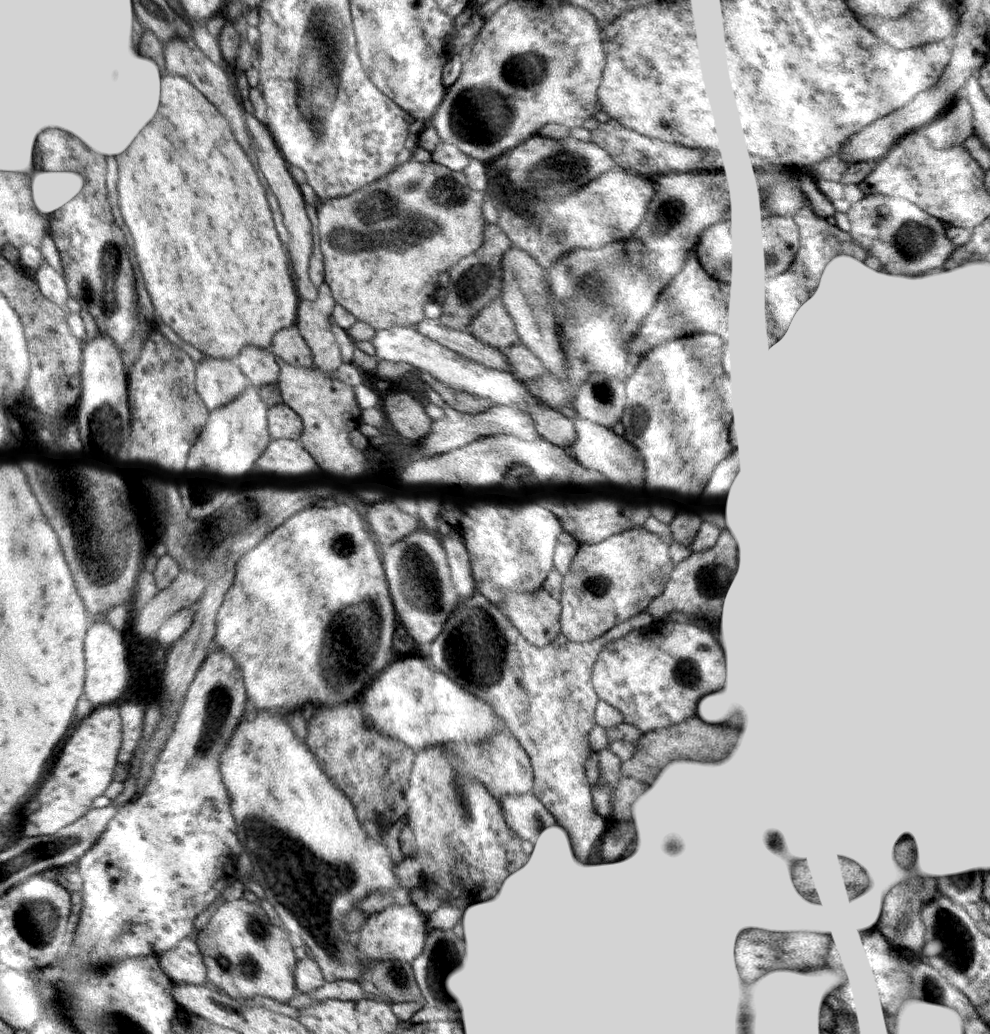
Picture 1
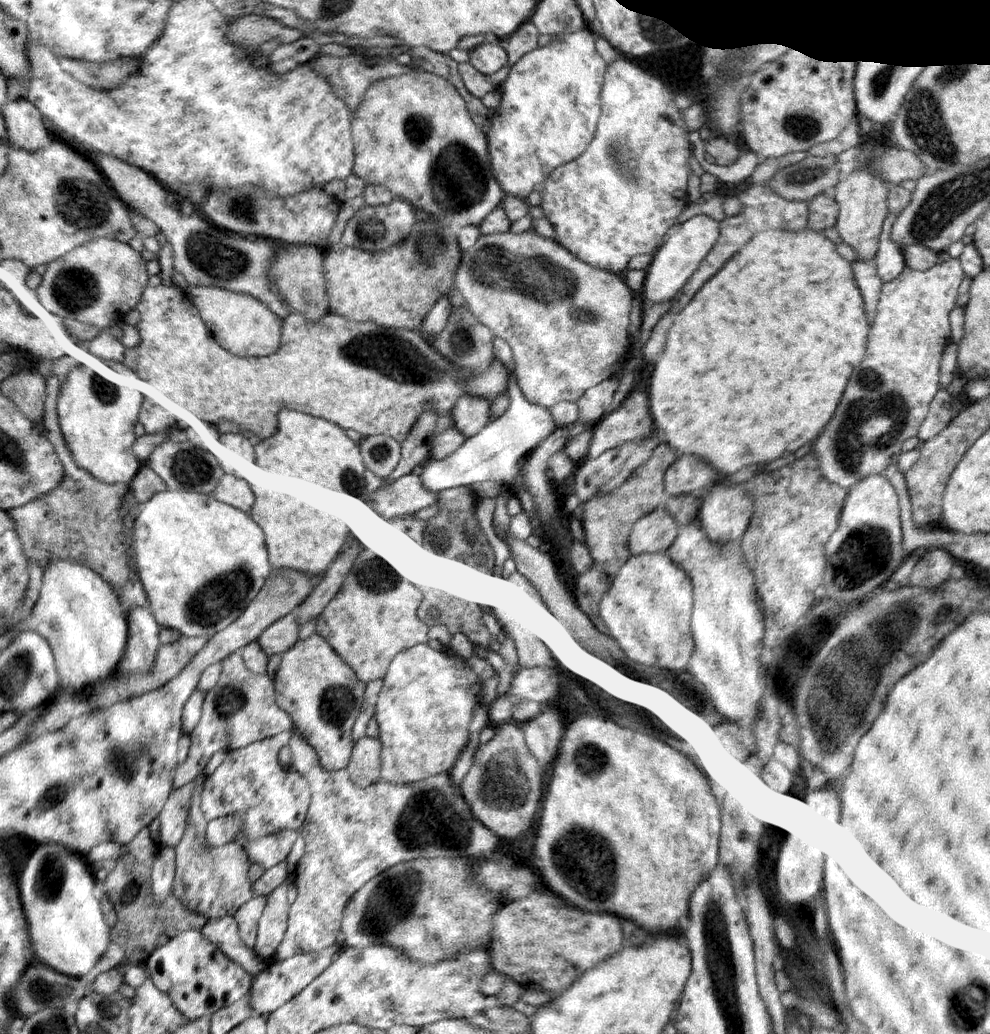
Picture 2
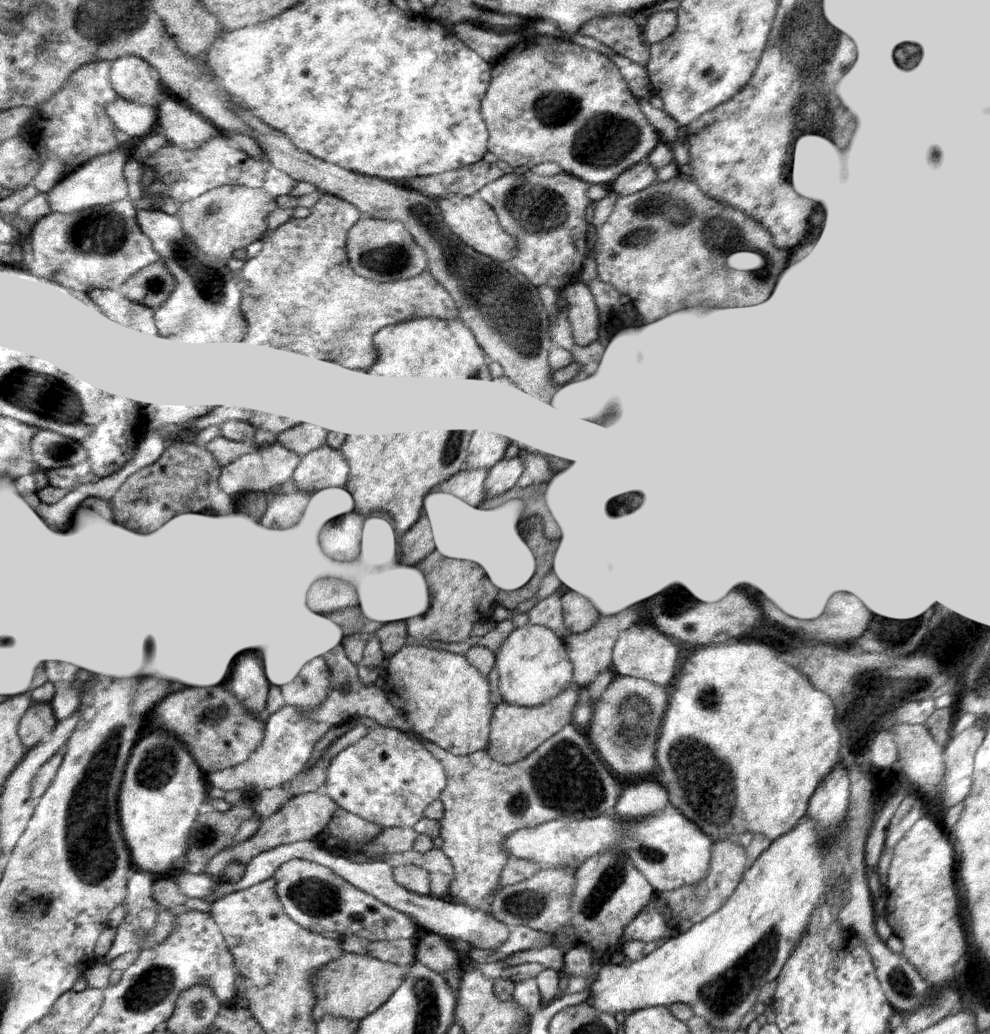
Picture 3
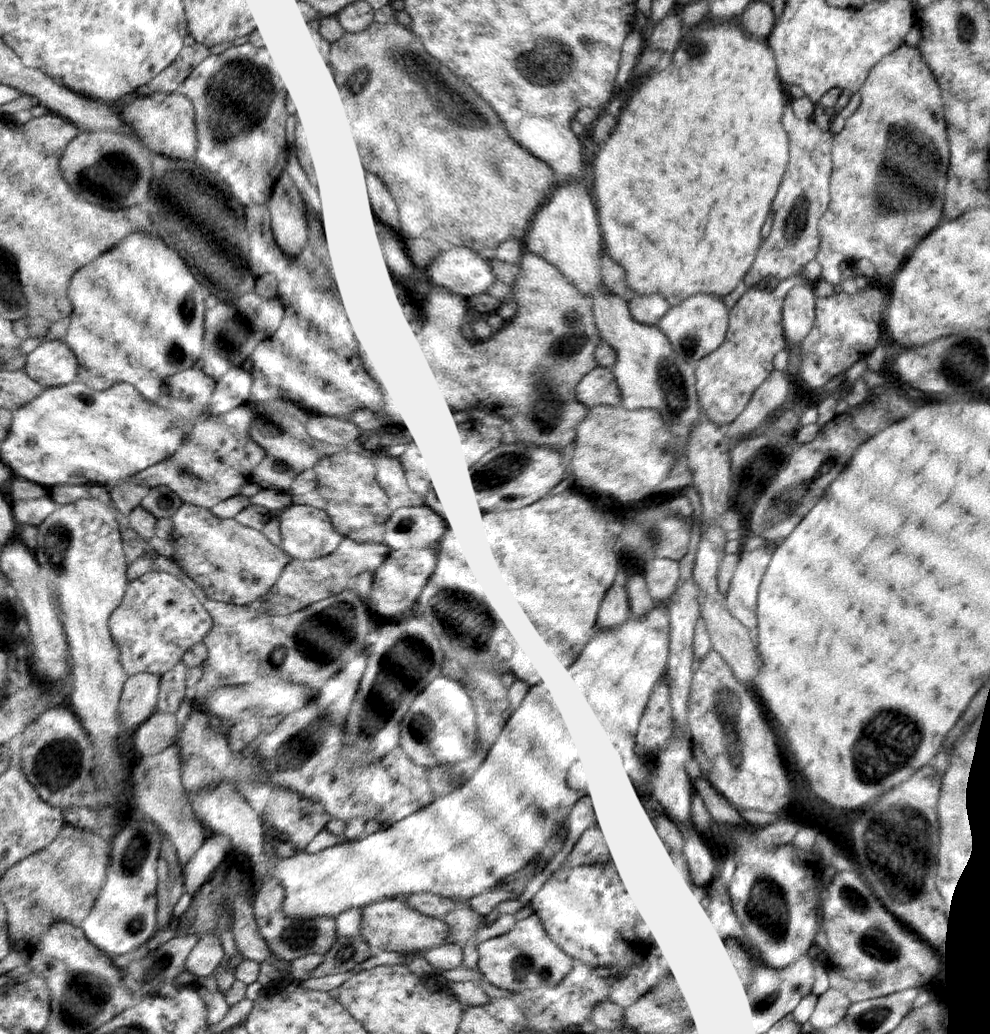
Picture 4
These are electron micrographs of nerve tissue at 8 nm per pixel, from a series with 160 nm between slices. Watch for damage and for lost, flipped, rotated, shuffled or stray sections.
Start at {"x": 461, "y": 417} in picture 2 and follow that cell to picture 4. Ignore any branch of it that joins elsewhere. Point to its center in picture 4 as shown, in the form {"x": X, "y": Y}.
{"x": 289, "y": 215}

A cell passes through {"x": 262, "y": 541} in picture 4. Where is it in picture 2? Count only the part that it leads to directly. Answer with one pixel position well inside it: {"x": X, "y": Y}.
{"x": 326, "y": 699}

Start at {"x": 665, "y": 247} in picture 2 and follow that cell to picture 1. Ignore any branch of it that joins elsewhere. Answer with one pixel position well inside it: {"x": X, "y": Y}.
{"x": 272, "y": 164}

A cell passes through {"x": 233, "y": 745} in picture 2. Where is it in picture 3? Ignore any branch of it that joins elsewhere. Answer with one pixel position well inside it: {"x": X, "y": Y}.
{"x": 289, "y": 736}

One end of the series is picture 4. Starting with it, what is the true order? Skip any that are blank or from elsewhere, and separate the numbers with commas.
4, 3, 1, 2

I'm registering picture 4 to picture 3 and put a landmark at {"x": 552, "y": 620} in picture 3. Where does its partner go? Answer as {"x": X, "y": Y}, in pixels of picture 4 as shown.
{"x": 332, "y": 504}

